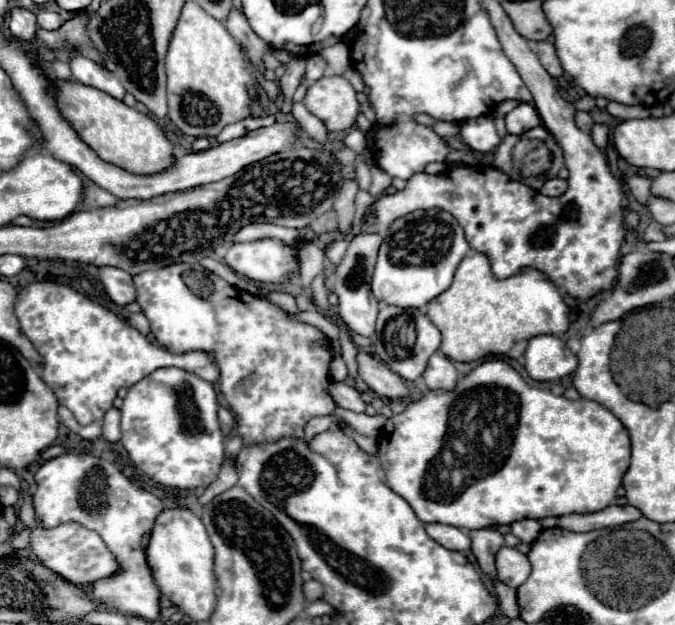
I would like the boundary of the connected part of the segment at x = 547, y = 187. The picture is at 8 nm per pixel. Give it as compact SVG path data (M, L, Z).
M548 178L544 182L544 186L542 186L540 192L544 196L562 196L566 192L566 188L568 188L568 182L566 180L562 180L562 178Z

